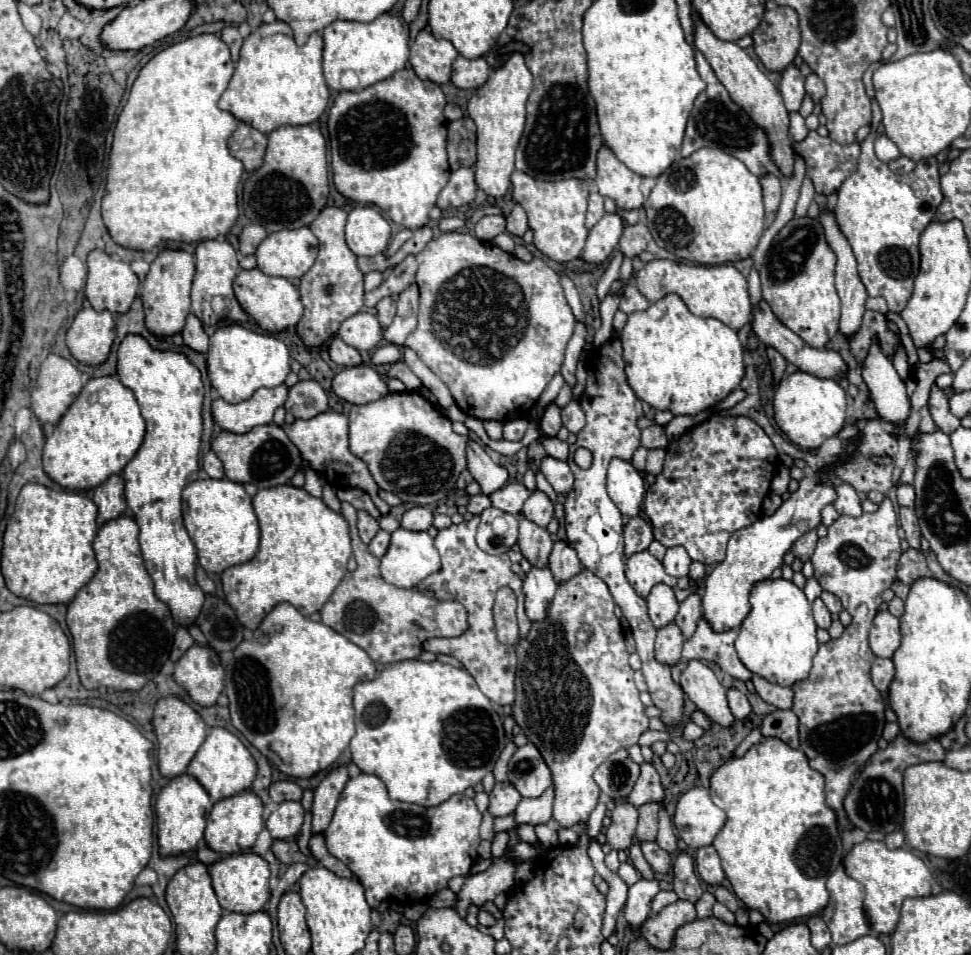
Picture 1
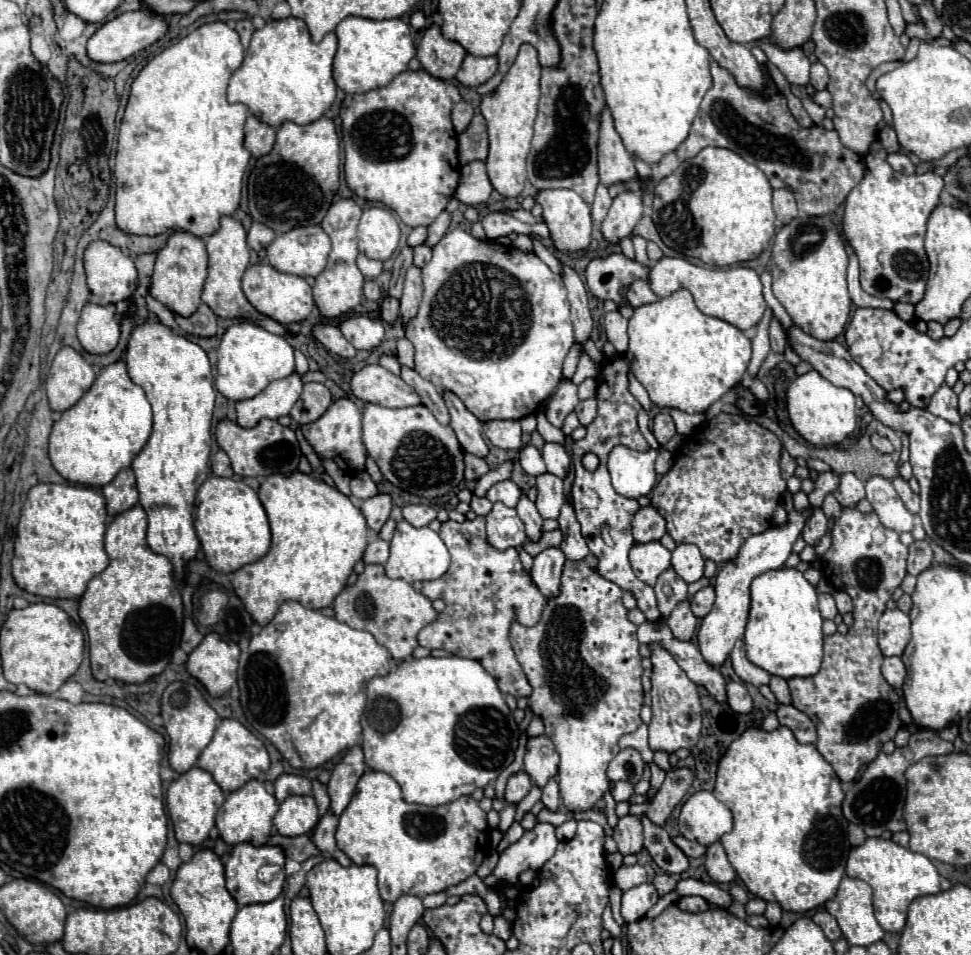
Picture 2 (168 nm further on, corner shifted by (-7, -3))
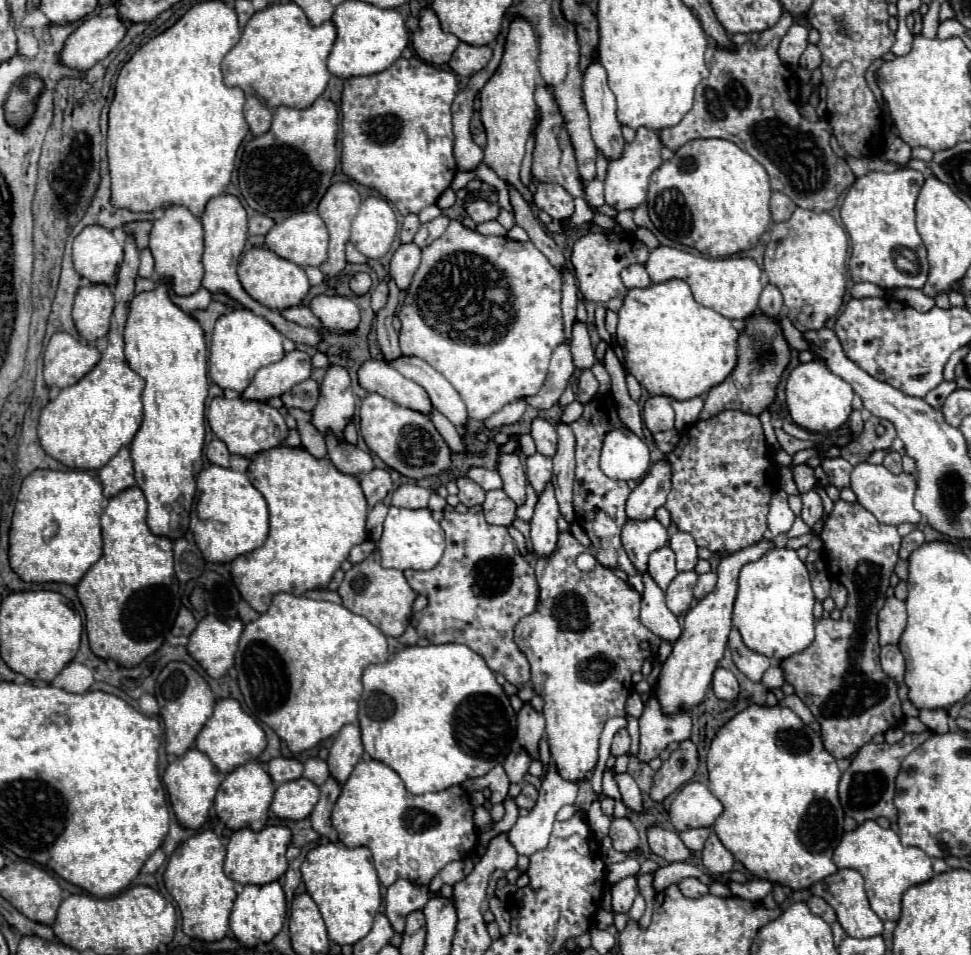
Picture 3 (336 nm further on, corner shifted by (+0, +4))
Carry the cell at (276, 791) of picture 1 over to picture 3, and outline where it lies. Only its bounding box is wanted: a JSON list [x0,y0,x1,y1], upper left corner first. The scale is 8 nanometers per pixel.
[267,757,303,783]

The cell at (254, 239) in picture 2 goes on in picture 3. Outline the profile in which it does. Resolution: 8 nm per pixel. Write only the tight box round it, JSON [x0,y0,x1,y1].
[249,215,275,235]

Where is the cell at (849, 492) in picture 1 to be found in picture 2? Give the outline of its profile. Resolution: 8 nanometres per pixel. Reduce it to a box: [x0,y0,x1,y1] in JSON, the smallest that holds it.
[834,474,866,508]

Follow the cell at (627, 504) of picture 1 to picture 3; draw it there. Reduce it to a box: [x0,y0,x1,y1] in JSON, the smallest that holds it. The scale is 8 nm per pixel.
[601,429,651,481]

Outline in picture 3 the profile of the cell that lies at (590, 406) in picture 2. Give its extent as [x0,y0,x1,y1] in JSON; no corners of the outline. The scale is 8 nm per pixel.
[577,369,599,403]

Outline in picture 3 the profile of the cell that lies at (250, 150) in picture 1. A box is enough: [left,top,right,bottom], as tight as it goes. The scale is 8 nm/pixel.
[245,97,273,135]

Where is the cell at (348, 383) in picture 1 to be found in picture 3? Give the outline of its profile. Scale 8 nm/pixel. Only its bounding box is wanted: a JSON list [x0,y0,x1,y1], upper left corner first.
[357,359,433,415]

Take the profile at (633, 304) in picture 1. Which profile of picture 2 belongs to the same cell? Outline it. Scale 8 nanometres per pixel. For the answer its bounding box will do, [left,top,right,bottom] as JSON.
[628,280,658,308]

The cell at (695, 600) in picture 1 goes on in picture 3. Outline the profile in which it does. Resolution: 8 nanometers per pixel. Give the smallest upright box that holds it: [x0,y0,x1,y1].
[695,571,717,599]

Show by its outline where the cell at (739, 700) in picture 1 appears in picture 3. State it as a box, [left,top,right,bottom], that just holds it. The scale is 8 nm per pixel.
[713,667,739,701]

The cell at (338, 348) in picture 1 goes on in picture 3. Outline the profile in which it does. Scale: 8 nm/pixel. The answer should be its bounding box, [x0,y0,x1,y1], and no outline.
[281,305,321,329]

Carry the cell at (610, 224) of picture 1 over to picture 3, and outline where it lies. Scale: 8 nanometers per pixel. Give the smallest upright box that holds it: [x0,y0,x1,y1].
[605,127,663,211]

